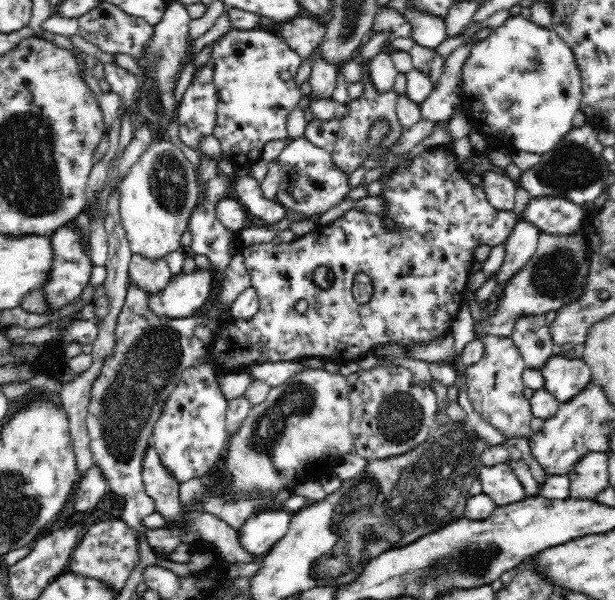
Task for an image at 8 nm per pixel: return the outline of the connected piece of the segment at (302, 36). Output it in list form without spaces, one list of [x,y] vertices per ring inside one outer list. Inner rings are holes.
[[[300,16],[293,18],[290,22],[278,25],[277,30],[269,28],[266,24],[266,30],[269,29],[279,34],[300,56],[300,66],[295,77],[298,86],[309,80],[311,75],[310,54],[324,40],[327,29],[326,20],[327,18]]]

